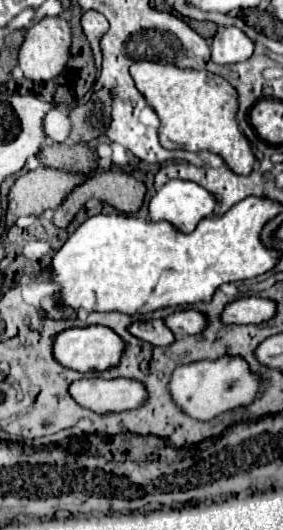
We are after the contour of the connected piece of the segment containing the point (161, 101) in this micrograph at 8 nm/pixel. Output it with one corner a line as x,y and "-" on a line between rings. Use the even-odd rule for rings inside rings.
148,60
134,62
130,74
136,82
136,88
146,96
148,104
160,118
158,134
164,148
184,148
188,152
210,150
220,154
236,174
250,174
256,158
250,142
236,122
238,90
226,78
208,70
176,68
174,64

